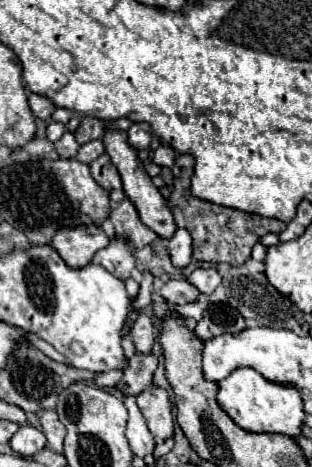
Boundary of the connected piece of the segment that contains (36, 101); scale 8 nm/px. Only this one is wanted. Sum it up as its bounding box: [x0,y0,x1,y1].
[28,92,56,120]

